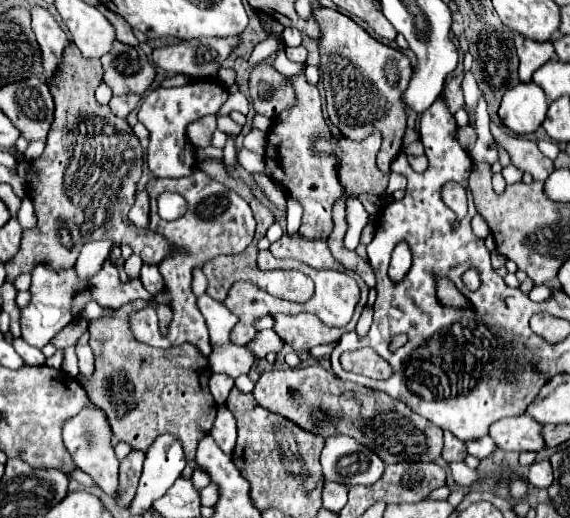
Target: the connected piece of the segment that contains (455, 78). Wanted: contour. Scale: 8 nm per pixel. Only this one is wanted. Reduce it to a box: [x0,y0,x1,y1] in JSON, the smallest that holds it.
[444,31,464,115]

